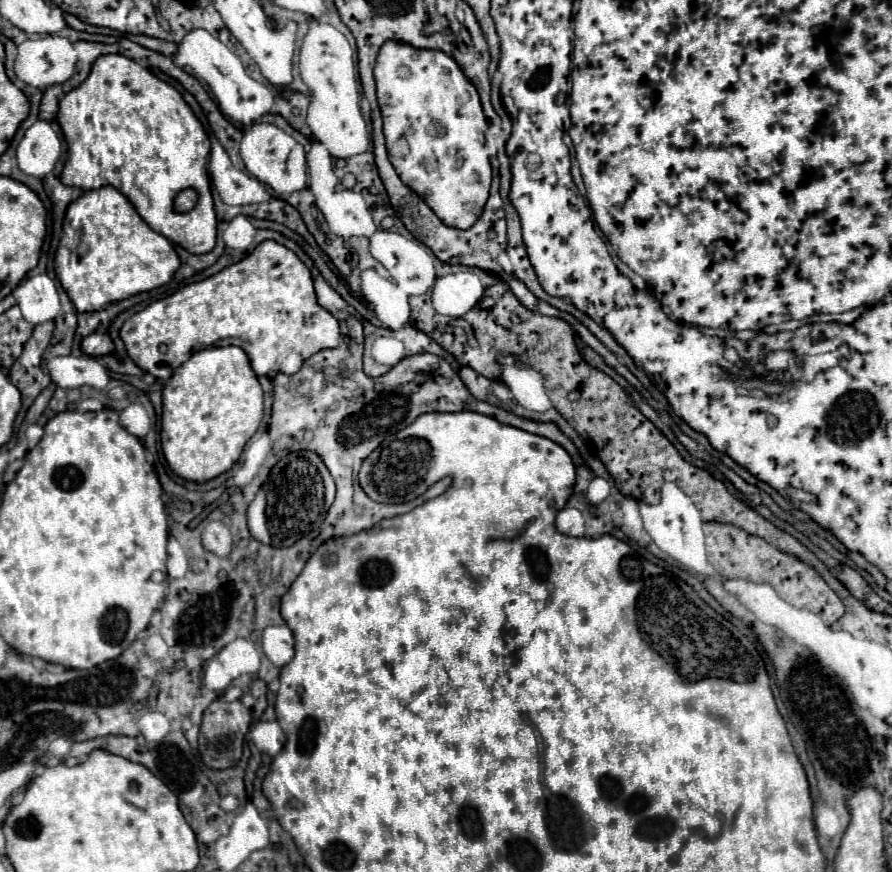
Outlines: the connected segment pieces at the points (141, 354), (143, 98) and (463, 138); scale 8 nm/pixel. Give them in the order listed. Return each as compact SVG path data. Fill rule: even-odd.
M262 241L240 263L150 303L122 325L120 337L130 359L164 381L192 353L208 347L242 347L256 375L290 375L298 373L310 355L342 341L338 321L316 301L310 269L276 241Z
M102 55L94 61L88 79L80 87L68 91L60 101L58 123L68 145L68 161L60 175L62 183L84 191L112 185L132 201L140 217L156 233L196 255L214 249L216 213L206 171L210 141L192 109L172 85L160 81L148 69L124 55ZM182 189L194 189L198 193L198 203L188 213L176 213L172 207L176 193Z
M404 43L382 45L374 65L374 79L384 121L386 147L398 177L422 199L426 199L442 223L458 229L472 227L478 215L482 215L492 181L490 157L484 145L488 121L482 113L478 91L474 91L474 85L466 79L466 75L462 75L462 69L454 63L454 59L442 55L442 51L414 51L414 47L406 47Z

